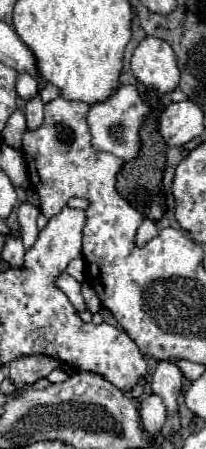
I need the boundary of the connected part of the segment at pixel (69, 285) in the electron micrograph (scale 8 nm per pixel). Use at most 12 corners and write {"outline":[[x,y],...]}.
{"outline":[[66,272],[54,284],[80,312],[86,310],[80,282]]}

